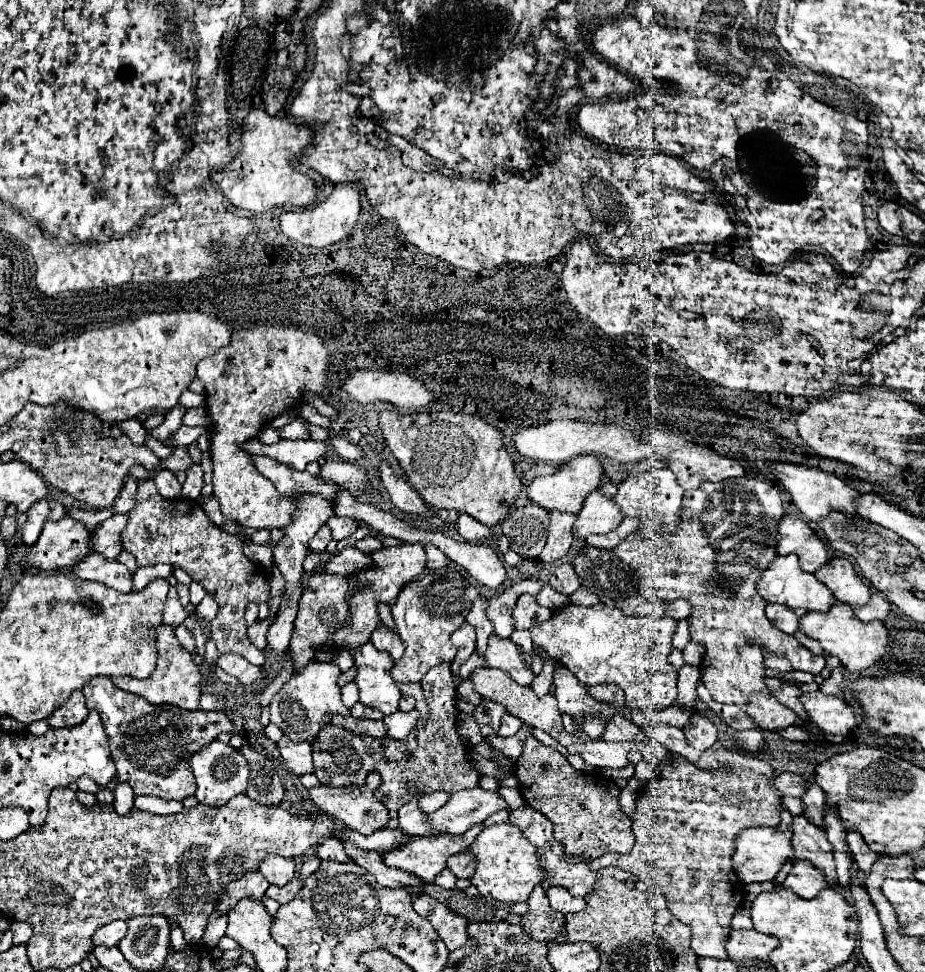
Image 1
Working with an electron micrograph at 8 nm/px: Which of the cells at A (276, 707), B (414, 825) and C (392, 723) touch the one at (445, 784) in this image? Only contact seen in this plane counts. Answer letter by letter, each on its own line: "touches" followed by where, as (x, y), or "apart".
A: touches (317, 734)
B: touches (406, 803)
C: touches (399, 739)

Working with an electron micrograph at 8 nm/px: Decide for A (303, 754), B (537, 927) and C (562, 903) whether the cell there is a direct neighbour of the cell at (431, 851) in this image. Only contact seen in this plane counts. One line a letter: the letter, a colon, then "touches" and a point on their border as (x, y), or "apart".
A: apart
B: apart
C: apart

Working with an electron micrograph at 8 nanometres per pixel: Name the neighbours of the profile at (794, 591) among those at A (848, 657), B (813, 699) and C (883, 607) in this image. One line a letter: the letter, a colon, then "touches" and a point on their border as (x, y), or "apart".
A: touches (822, 611)
B: apart
C: apart

